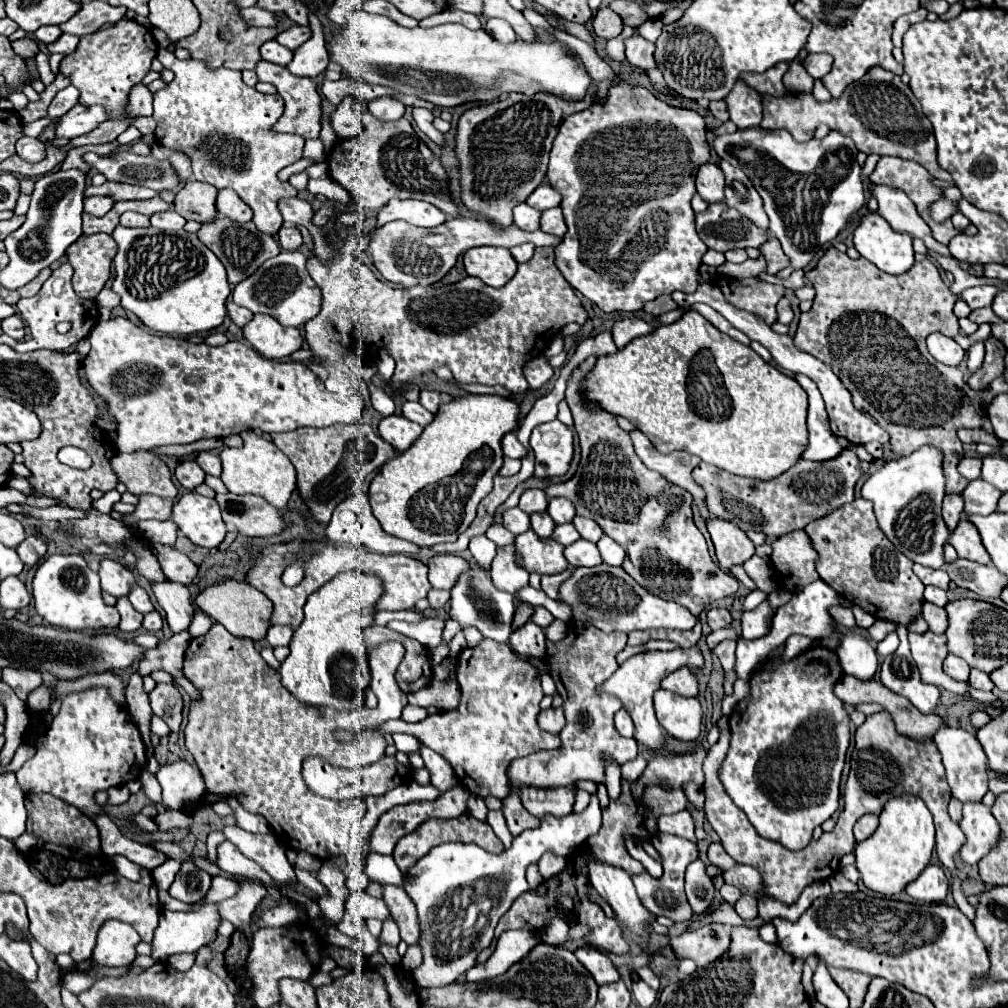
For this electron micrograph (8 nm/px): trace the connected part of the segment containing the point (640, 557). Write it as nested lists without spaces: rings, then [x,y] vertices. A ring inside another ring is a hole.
[[[588,357],[572,373],[568,387],[566,387],[566,403],[572,411],[574,429],[578,433],[580,449],[582,449],[582,459],[580,459],[578,471],[574,473],[572,479],[568,479],[564,483],[548,485],[544,489],[544,493],[548,499],[566,497],[568,501],[572,501],[576,505],[578,515],[594,519],[608,537],[612,537],[616,543],[620,543],[622,549],[626,551],[626,559],[624,559],[622,567],[626,569],[628,575],[632,575],[636,579],[636,583],[640,583],[644,589],[648,589],[656,597],[662,597],[666,601],[674,601],[674,603],[682,603],[684,607],[688,607],[688,611],[694,617],[700,617],[700,613],[704,611],[704,607],[710,601],[734,595],[738,591],[738,581],[730,573],[726,573],[718,565],[714,565],[714,561],[708,553],[706,539],[700,533],[700,529],[694,525],[694,519],[692,519],[692,495],[680,487],[678,487],[678,491],[674,491],[674,485],[670,481],[666,481],[660,473],[648,469],[634,453],[628,433],[618,427],[614,417],[610,413],[604,413],[604,409],[596,409],[596,405],[588,405],[588,401],[584,401],[582,383],[584,383],[584,377],[588,377],[588,373],[594,369],[594,363],[596,363],[596,359]],[[630,507],[638,507],[638,513],[632,519],[630,519]]]

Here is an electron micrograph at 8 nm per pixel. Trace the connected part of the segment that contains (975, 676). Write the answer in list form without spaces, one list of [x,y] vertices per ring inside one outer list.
[[[972,669],[970,671],[970,679],[968,679],[968,685],[974,687],[974,689],[982,689],[982,691],[992,691],[994,689],[994,683],[990,681],[990,677],[978,669]]]

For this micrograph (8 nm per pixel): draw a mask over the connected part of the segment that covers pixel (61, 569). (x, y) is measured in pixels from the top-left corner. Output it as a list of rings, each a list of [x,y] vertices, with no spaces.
[[[50,555],[36,569],[32,579],[32,597],[36,613],[52,627],[68,631],[86,631],[86,629],[114,629],[118,627],[120,613],[116,607],[108,607],[102,601],[100,579],[94,573],[82,555]]]

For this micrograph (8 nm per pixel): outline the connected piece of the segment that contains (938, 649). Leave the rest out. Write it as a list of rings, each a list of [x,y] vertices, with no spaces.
[[[908,631],[908,641],[910,641],[910,651],[912,657],[920,669],[920,677],[924,683],[932,683],[932,685],[942,685],[944,689],[952,691],[952,693],[968,693],[968,685],[954,681],[952,677],[948,677],[942,669],[942,661],[948,655],[946,651],[946,637],[944,635],[934,635],[930,631],[926,633],[914,633]]]

